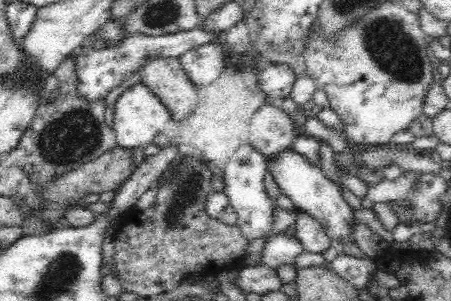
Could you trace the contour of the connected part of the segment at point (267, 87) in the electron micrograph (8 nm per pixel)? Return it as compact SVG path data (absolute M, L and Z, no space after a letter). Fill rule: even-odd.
M266 64L259 67L256 89L268 99L289 97L294 83L294 72L286 65Z

